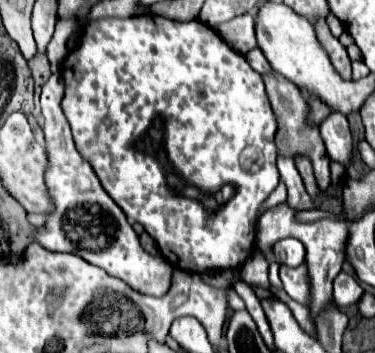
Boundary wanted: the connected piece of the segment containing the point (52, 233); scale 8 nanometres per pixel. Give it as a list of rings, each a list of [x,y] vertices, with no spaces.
[[[51,74],[41,92],[41,110],[45,118],[43,132],[49,156],[47,188],[55,200],[55,212],[49,216],[45,226],[37,230],[35,240],[47,250],[77,254],[87,262],[107,270],[111,276],[125,280],[131,284],[131,288],[143,294],[165,296],[171,288],[173,266],[163,256],[153,256],[139,244],[139,236],[127,222],[127,216],[105,192],[91,164],[79,154],[71,136],[69,122],[61,110],[63,90],[65,82],[61,74]]]

